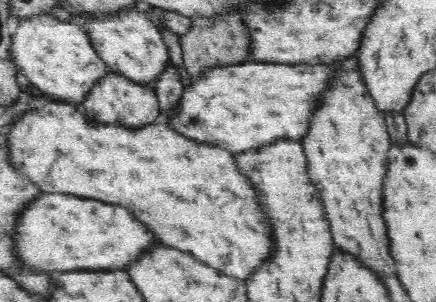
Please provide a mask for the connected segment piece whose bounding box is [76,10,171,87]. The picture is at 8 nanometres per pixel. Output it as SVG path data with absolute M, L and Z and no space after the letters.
M140 10L124 12L114 18L89 18L79 14L76 21L88 27L98 55L104 59L113 74L123 76L140 86L155 87L156 82L160 82L162 76L168 72L171 64L168 47Z

